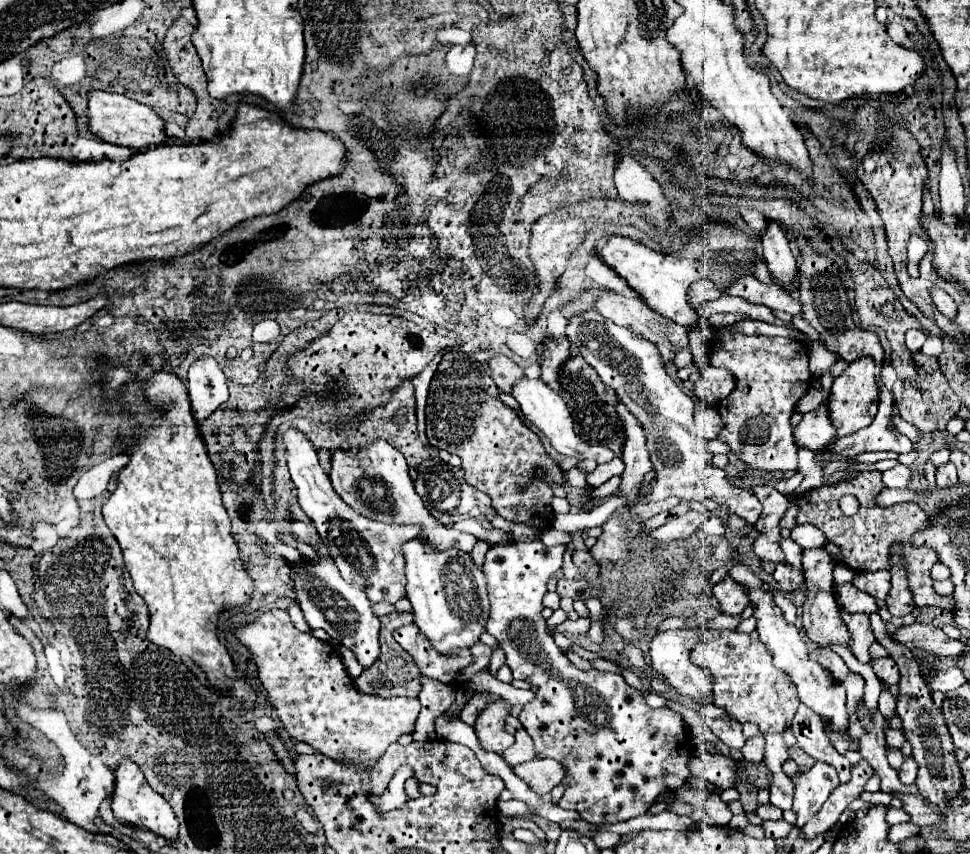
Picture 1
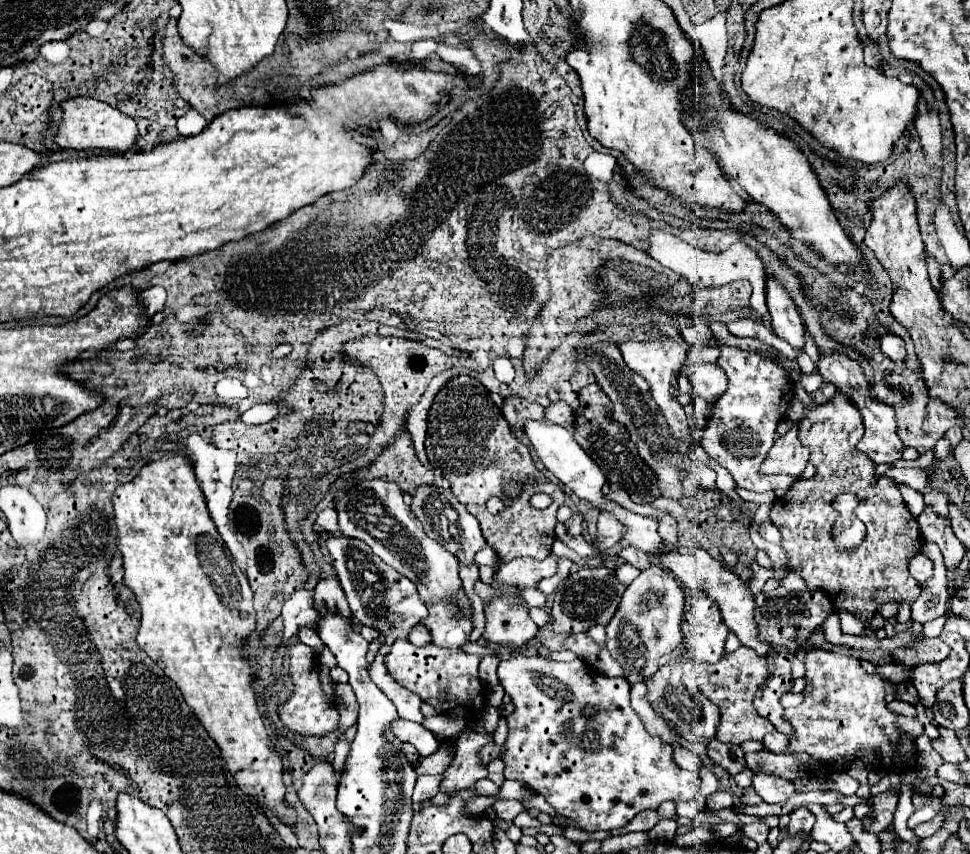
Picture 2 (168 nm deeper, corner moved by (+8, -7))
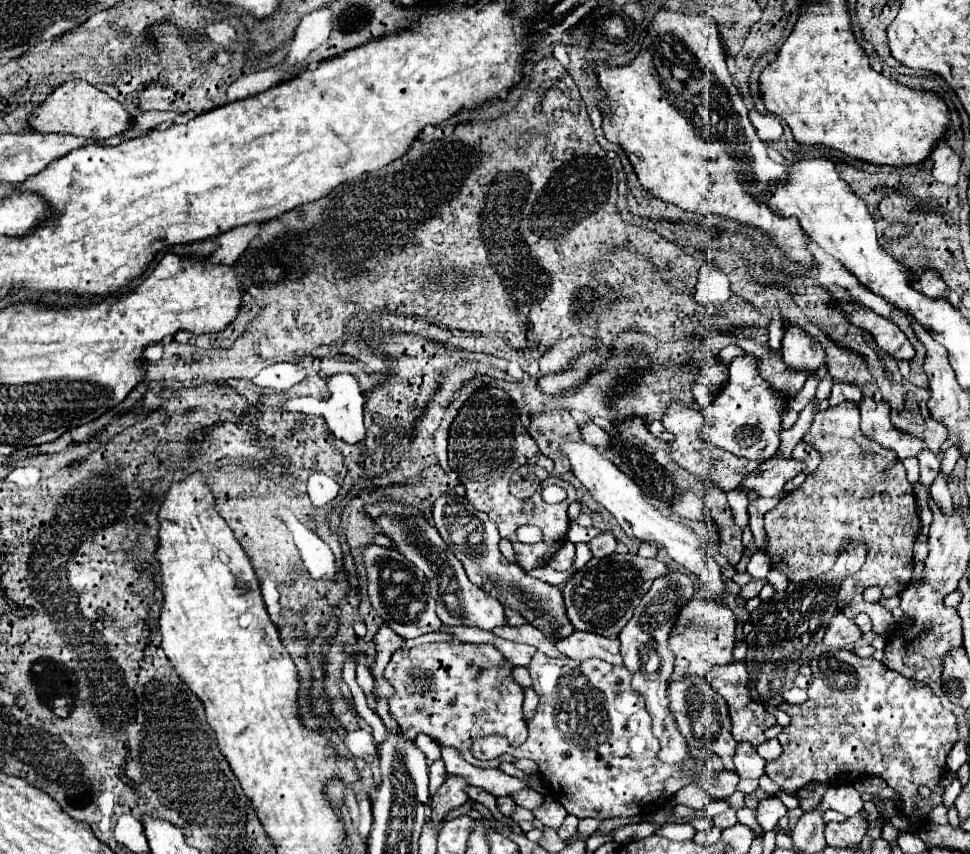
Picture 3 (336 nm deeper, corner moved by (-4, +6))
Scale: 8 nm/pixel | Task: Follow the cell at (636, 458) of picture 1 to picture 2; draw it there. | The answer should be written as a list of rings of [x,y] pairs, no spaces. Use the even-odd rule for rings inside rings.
[[[601,513],[599,525],[597,525],[597,537],[593,541],[595,551],[603,551],[603,549],[613,547],[621,537],[623,537],[623,525],[617,519],[613,519],[613,515]]]

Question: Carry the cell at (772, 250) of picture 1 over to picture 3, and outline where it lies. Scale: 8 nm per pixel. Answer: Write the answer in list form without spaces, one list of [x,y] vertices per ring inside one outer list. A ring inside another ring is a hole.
[[[797,324],[785,326],[781,352],[791,368],[805,368],[807,372],[813,372],[825,364],[825,350],[821,342],[817,342],[817,338]]]

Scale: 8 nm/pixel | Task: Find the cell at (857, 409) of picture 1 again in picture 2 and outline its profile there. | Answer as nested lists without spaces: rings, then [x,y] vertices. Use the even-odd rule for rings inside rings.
[[[837,391],[837,395],[831,401],[819,405],[817,409],[813,409],[809,413],[809,417],[799,423],[799,439],[801,439],[801,445],[805,445],[811,451],[809,462],[815,464],[817,473],[811,479],[798,479],[795,481],[793,487],[789,487],[789,491],[781,499],[777,499],[773,503],[769,517],[771,517],[773,525],[781,533],[781,547],[787,553],[787,569],[797,573],[805,581],[805,585],[809,589],[825,591],[829,595],[829,599],[833,601],[835,609],[849,611],[851,615],[859,617],[861,621],[865,621],[865,625],[867,625],[865,629],[871,631],[869,621],[871,621],[873,613],[879,609],[881,603],[911,604],[919,597],[921,587],[909,573],[909,559],[921,551],[923,539],[921,539],[917,521],[909,513],[909,509],[907,509],[907,505],[905,505],[895,481],[889,479],[889,477],[877,475],[875,469],[871,471],[871,465],[873,465],[871,459],[865,457],[861,451],[857,451],[855,445],[859,443],[861,437],[863,437],[861,413],[849,399],[845,399],[843,393]],[[847,491],[855,493],[861,499],[857,509],[855,509],[855,515],[867,527],[865,541],[849,555],[837,551],[833,547],[833,539],[831,539],[831,527],[833,527],[833,521],[839,515],[831,507],[831,503],[839,493],[847,493]]]

